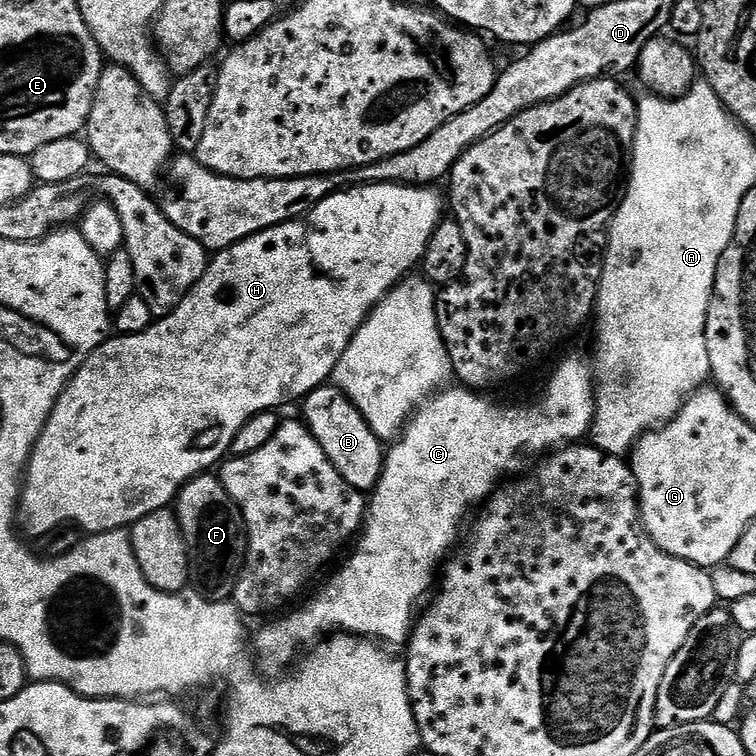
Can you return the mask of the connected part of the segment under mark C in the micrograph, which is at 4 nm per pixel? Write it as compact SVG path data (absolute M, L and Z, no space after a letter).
M576 356L557 366L556 373L548 380L544 397L537 404L495 404L487 400L487 395L473 389L452 387L435 393L409 419L398 439L387 449L380 480L366 500L364 527L358 536L360 545L356 553L329 578L328 585L309 604L266 625L257 634L256 648L270 663L286 664L294 660L307 647L304 636L316 642L329 634L344 633L375 638L384 646L407 645L417 615L416 600L433 591L438 569L457 547L456 539L468 516L468 507L479 509L501 481L513 475L511 472L519 466L523 452L539 457L583 441L589 435L596 413L593 369L589 361L587 364Z

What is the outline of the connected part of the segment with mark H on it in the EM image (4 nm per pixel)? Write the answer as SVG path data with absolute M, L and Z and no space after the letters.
M361 184L337 190L318 202L318 206L314 206L314 210L300 220L267 228L215 253L209 259L208 269L202 278L198 278L180 305L170 315L159 317L142 334L116 334L95 348L69 380L64 393L56 399L46 426L32 447L18 505L18 520L22 528L24 524L23 531L28 531L32 536L44 536L63 524L77 524L78 527L85 528L85 533L88 534L127 529L142 518L168 508L180 495L180 489L185 484L196 476L205 475L212 467L215 469L229 455L234 434L238 434L238 430L242 430L242 426L246 426L254 414L283 409L283 404L303 401L315 388L327 385L332 380L332 371L338 366L342 354L346 354L346 346L350 346L354 334L376 307L376 303L405 279L415 264L417 267L423 261L434 230L446 212L445 197L440 197L436 191L432 186L414 184Z

